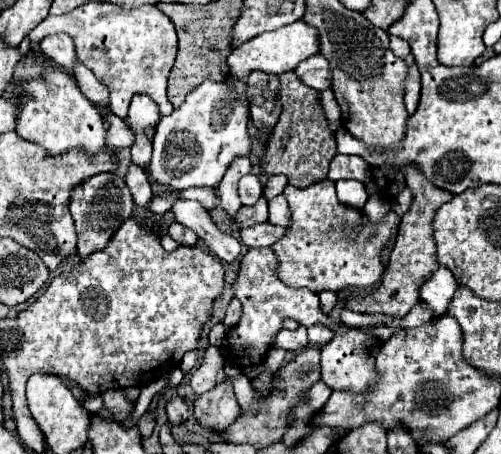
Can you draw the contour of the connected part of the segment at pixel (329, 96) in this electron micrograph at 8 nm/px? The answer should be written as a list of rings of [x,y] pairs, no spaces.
[[[326,88],[326,90],[320,92],[320,104],[322,104],[324,114],[328,118],[330,130],[336,132],[340,128],[340,108],[338,108],[338,102],[336,102],[336,98],[334,98],[334,94],[332,94],[330,88]]]

